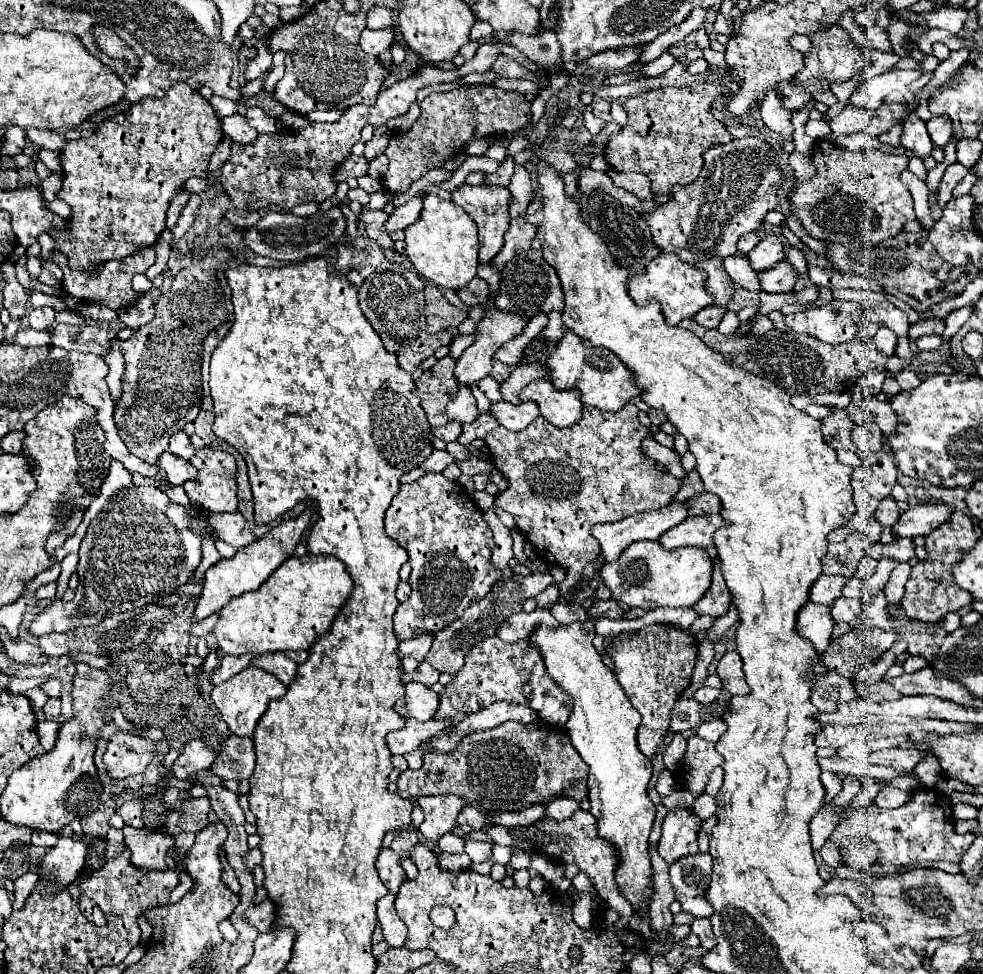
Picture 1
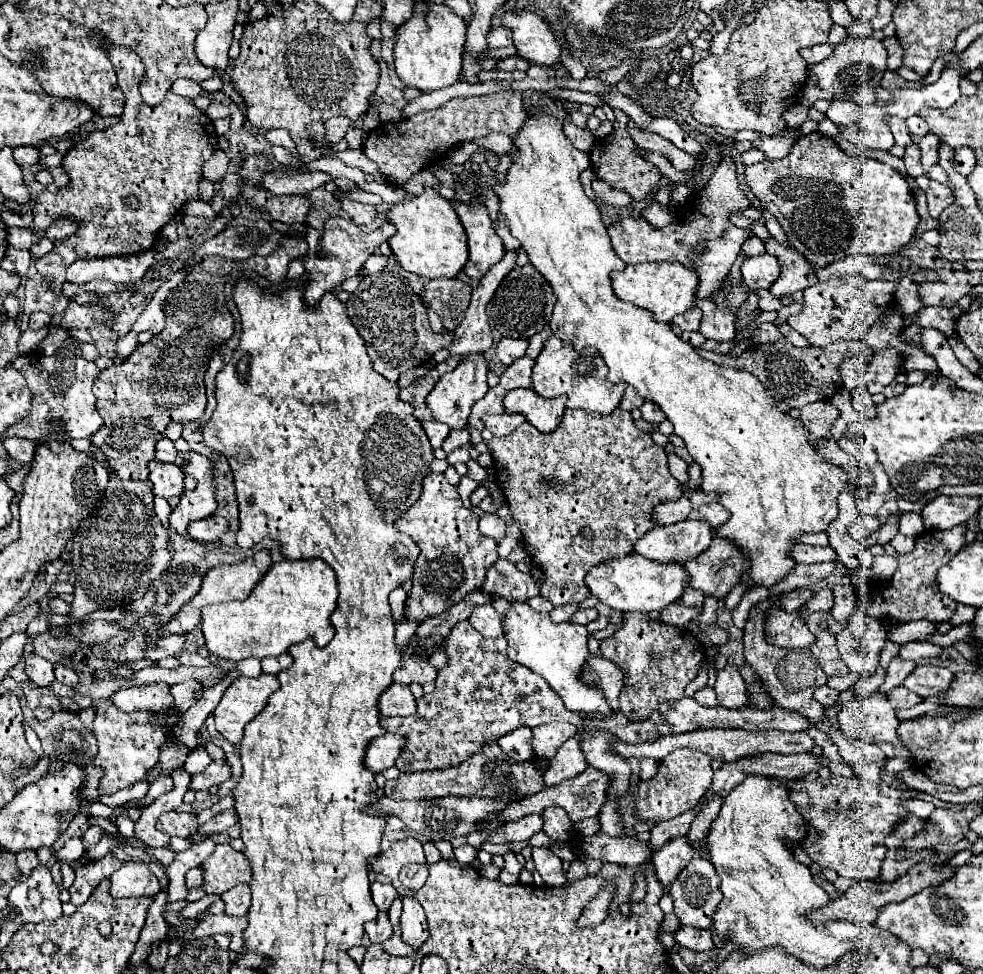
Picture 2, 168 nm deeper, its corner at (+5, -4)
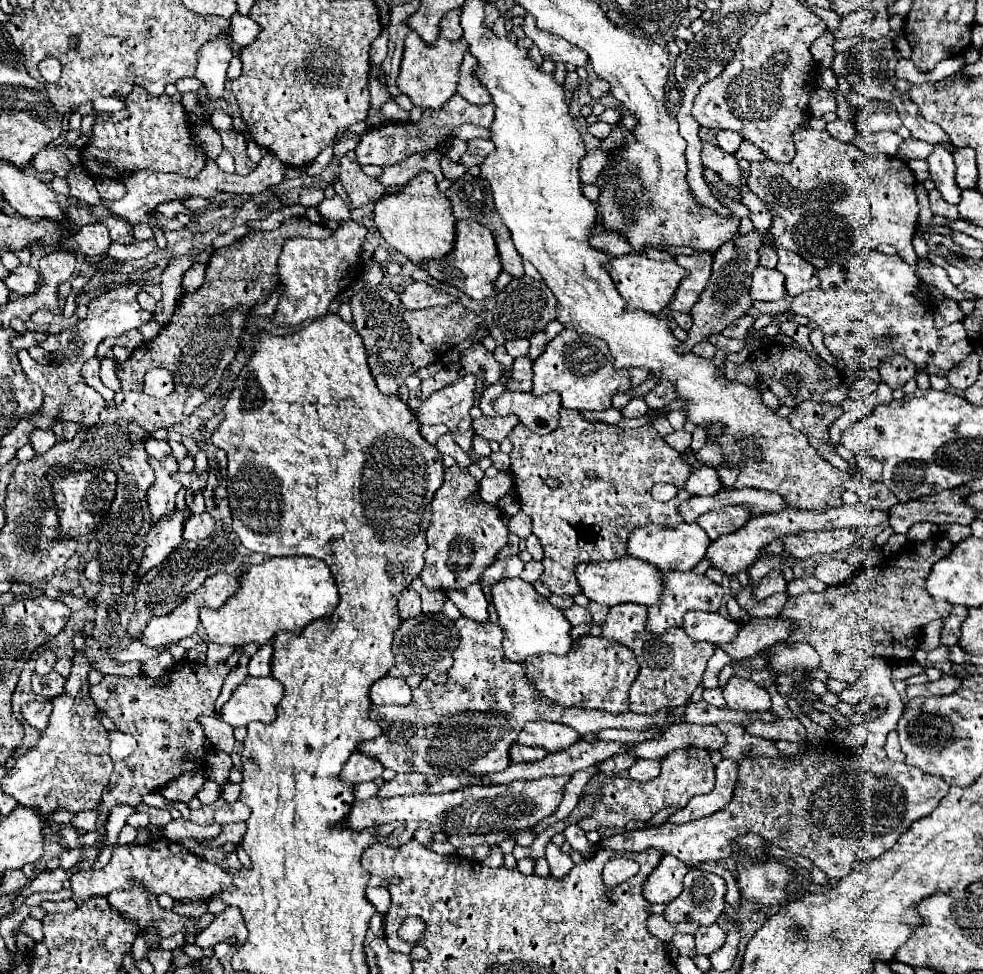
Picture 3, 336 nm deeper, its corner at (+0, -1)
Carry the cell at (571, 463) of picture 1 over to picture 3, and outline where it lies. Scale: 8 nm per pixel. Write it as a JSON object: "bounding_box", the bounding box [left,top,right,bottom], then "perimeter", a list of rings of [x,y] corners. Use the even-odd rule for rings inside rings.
{"bounding_box":[507,409,693,595],"perimeter":[[[561,409],[559,427],[549,435],[537,435],[529,431],[523,423],[519,423],[511,435],[507,437],[513,443],[511,457],[511,475],[513,489],[517,493],[517,501],[521,509],[533,519],[533,533],[539,537],[545,557],[543,557],[543,575],[541,583],[549,587],[555,595],[579,595],[581,587],[575,577],[575,567],[585,561],[613,561],[627,555],[627,541],[633,529],[645,527],[649,523],[657,523],[663,527],[675,527],[683,523],[679,519],[677,507],[687,501],[691,495],[683,491],[683,485],[693,471],[675,451],[665,443],[665,439],[653,429],[653,425],[643,425],[639,429],[619,429],[619,425],[611,425],[605,421],[591,421],[575,409]],[[595,471],[597,477],[589,479],[587,473]],[[557,479],[559,487],[553,489],[545,481]],[[655,483],[671,483],[679,487],[677,497],[669,503],[659,503],[651,497],[651,487]]]}

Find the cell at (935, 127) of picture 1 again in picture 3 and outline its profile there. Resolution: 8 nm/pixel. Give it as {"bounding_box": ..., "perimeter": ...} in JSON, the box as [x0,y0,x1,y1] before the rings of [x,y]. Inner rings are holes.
{"bounding_box":[927,145,961,205],"perimeter":[[[933,145],[933,153],[929,155],[927,163],[929,163],[929,177],[941,191],[943,199],[957,205],[961,199],[961,189],[955,183],[955,167],[951,151],[943,149],[943,145]]]}

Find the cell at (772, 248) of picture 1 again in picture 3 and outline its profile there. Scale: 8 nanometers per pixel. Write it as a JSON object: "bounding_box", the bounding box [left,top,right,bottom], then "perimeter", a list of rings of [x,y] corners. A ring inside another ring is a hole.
{"bounding_box":[751,265,785,301],"perimeter":[[[757,265],[753,271],[753,283],[751,283],[751,299],[757,301],[777,301],[785,297],[783,287],[785,277],[777,269],[767,269],[763,265]]]}

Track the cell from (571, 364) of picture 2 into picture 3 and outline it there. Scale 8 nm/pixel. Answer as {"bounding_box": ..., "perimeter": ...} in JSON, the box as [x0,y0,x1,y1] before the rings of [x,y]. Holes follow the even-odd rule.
{"bounding_box":[533,329,631,411],"perimeter":[[[563,329],[547,343],[543,355],[533,361],[533,395],[541,397],[551,391],[561,395],[561,405],[567,409],[605,411],[617,393],[631,389],[629,371],[615,371],[607,343],[591,335],[577,335],[573,329]]]}

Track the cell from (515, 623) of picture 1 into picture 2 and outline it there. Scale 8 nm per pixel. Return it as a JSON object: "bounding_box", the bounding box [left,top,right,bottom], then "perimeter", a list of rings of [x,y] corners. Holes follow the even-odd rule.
{"bounding_box":[468,604,504,638],"perimeter":[[[486,604],[486,606],[474,606],[468,622],[476,630],[480,630],[482,636],[486,636],[486,638],[500,638],[500,636],[504,636],[502,616],[490,604]]]}

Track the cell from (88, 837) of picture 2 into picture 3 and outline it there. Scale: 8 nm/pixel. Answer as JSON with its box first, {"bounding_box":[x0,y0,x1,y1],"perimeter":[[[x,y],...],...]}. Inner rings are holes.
{"bounding_box":[59,845,85,869],"perimeter":[[[79,845],[79,847],[75,847],[75,849],[63,851],[63,853],[59,855],[59,859],[61,859],[61,869],[71,869],[73,865],[77,865],[77,863],[83,859],[83,849],[85,849],[85,845]]]}

